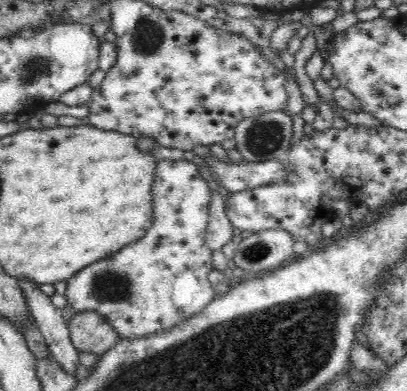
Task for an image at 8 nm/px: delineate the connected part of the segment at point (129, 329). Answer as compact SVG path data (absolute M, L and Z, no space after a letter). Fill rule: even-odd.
M158 156L155 179L151 188L153 198L152 226L141 238L128 244L128 248L90 264L76 276L67 280L65 297L76 313L92 311L100 313L119 334L119 338L146 338L156 332L174 328L184 320L202 312L215 296L214 285L208 281L213 252L204 242L209 219L211 187L198 165L186 161L168 160Z

